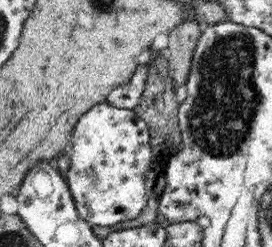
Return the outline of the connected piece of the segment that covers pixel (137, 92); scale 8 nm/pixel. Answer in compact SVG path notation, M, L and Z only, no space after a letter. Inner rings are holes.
M150 46L148 52L152 55L150 62L138 66L132 78L107 97L107 103L111 106L127 110L133 110L138 106L140 98L145 90L149 69L151 68L149 65L155 62L160 51L156 50L154 46Z

